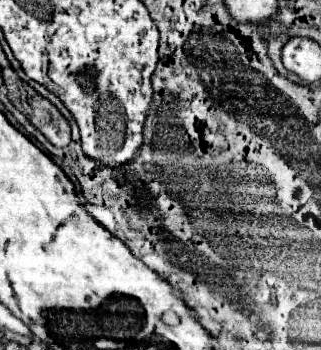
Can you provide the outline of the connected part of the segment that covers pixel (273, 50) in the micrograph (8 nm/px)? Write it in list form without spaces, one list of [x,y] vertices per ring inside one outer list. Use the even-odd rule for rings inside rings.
[[[269,36],[269,56],[273,58],[273,64],[275,64],[275,68],[283,74],[283,76],[287,76],[287,78],[291,78],[293,82],[301,82],[295,74],[289,74],[289,72],[285,72],[283,70],[283,66],[281,66],[281,46],[287,42],[287,36]]]

